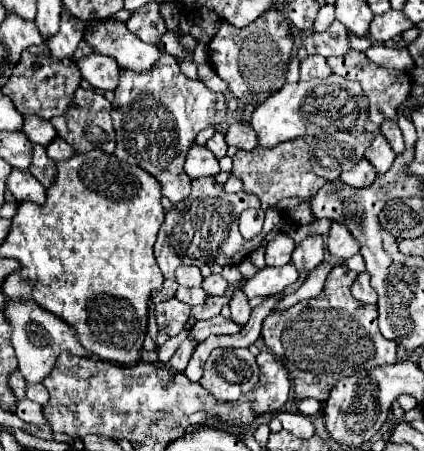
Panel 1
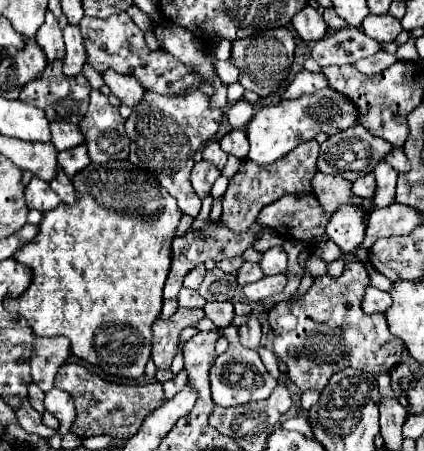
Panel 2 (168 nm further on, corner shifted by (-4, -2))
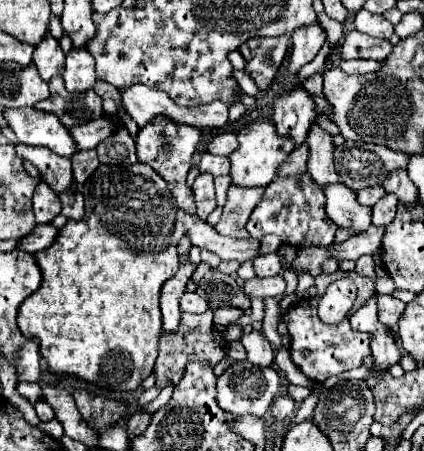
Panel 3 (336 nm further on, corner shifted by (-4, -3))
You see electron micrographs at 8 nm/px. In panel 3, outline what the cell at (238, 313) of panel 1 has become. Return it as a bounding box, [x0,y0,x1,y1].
[241,331,273,367]

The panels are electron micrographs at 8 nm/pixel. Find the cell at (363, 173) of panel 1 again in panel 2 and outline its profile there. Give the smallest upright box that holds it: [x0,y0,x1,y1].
[353,174,375,198]

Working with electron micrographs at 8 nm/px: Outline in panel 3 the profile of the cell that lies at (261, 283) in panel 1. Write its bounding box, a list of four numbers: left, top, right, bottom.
[243,275,285,299]

